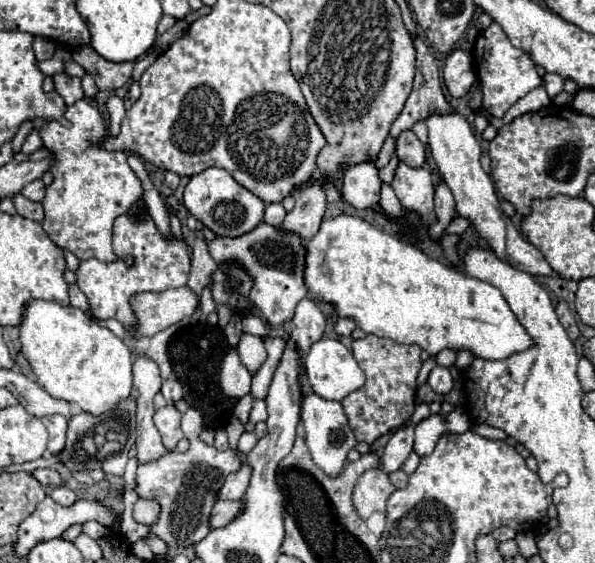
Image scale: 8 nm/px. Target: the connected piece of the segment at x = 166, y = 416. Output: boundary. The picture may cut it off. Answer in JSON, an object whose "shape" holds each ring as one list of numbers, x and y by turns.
{"shape":[[165,405,161,409,155,411,155,427,161,433,163,445,173,449,177,445,179,439,183,439,183,431,181,431,181,413,173,407,173,405]]}

